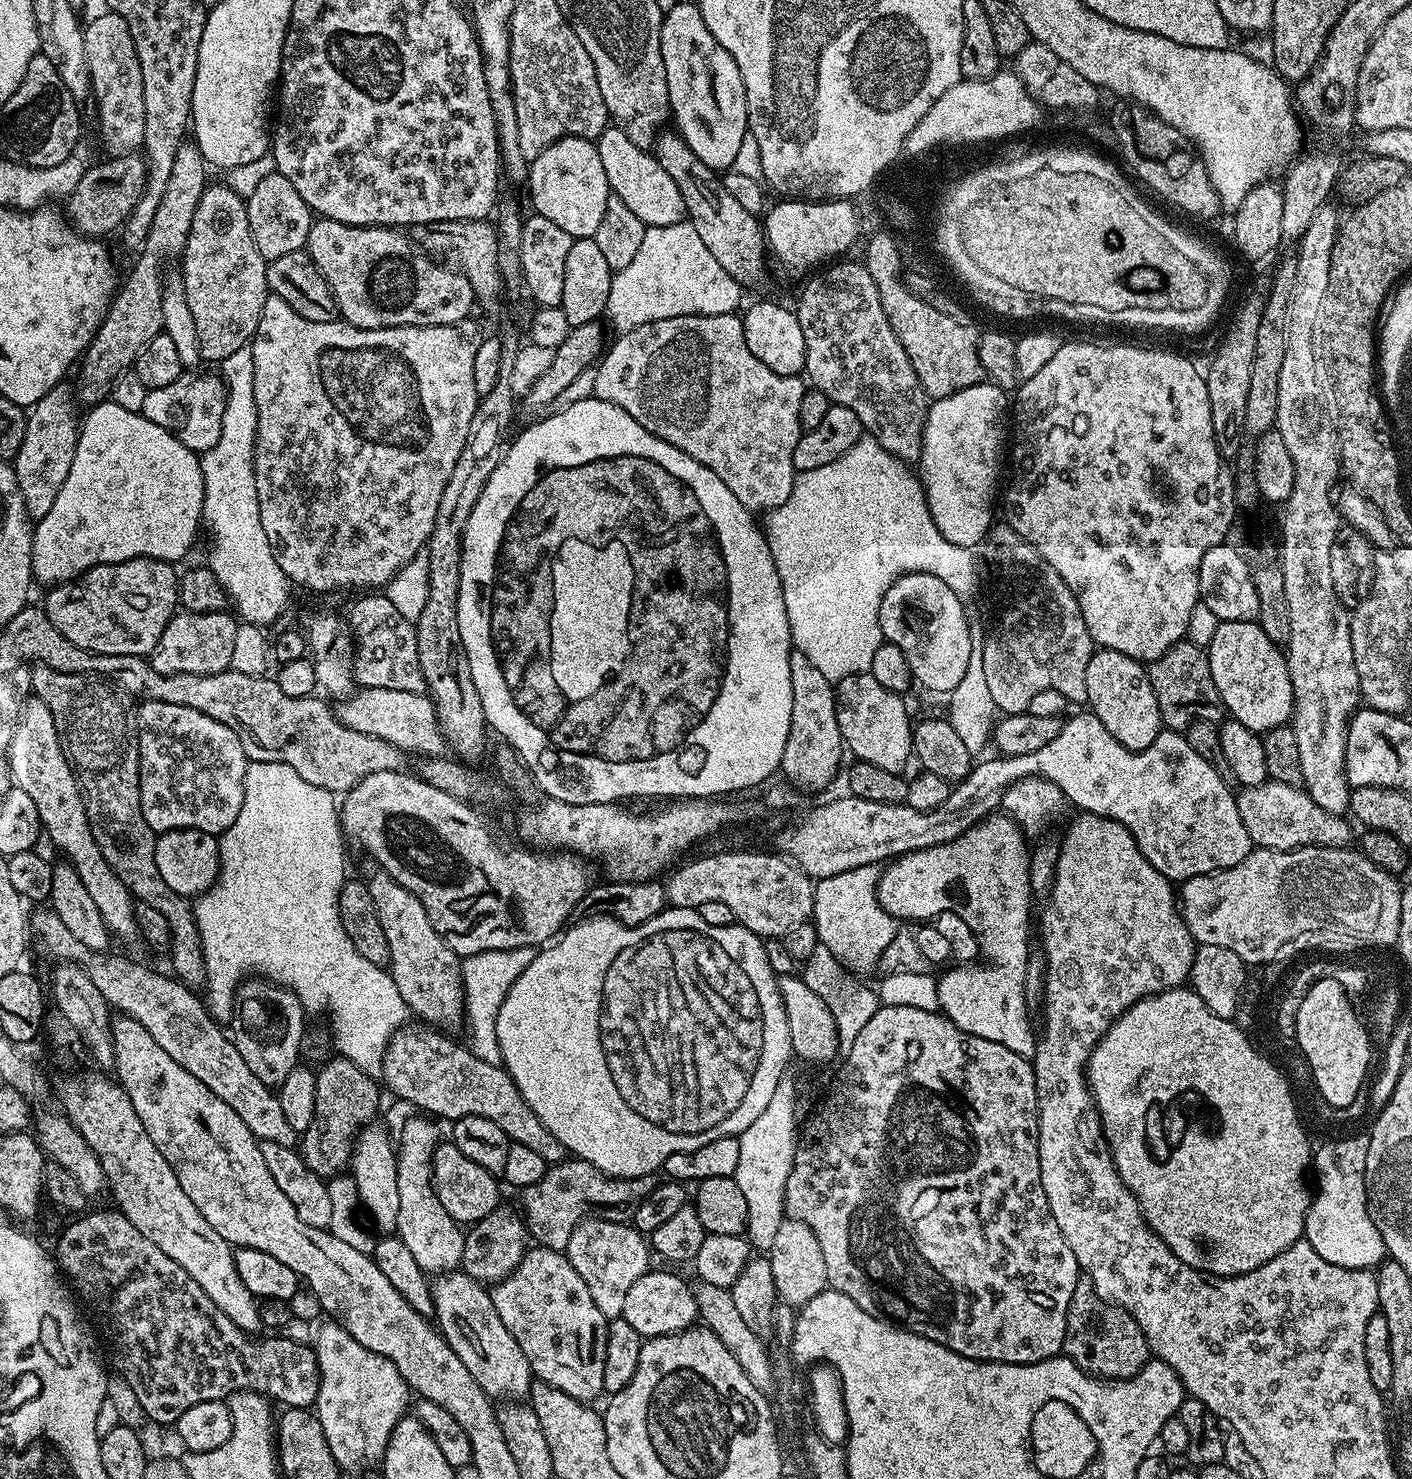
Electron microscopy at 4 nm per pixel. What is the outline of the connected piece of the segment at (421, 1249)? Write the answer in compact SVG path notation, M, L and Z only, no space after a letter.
M417 1114L406 1122L404 1131L398 1136L398 1189L399 1205L395 1235L414 1254L418 1266L426 1274L447 1274L461 1267L465 1229L457 1224L438 1202L436 1187L432 1185L432 1159L434 1150L442 1142L440 1124L424 1114Z

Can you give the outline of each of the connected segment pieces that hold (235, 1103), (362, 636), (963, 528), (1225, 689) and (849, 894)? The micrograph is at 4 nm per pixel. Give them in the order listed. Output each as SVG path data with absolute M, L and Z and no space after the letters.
M44 906L41 912L31 913L30 932L36 935L40 948L48 956L53 956L56 962L75 962L81 965L84 971L90 974L94 986L102 990L102 998L113 1009L119 1010L123 1015L134 1018L146 1026L146 1034L174 1058L202 1086L214 1090L226 1106L246 1123L247 1128L254 1133L258 1140L278 1142L279 1145L293 1148L298 1142L298 1133L286 1120L279 1095L273 1089L267 1088L264 1083L254 1075L242 1054L234 1046L231 1035L224 1032L215 1016L212 1015L209 1005L200 1000L193 989L181 984L171 975L163 976L144 964L135 964L132 960L119 960L113 954L91 952L62 924L62 919L52 911L51 907Z
M364 594L352 608L350 631L354 641L352 674L360 688L424 692L424 678L418 660L418 638L413 621L398 614L387 594Z
M981 382L949 396L941 396L928 405L918 461L918 479L924 485L924 497L934 518L934 526L938 526L942 538L946 538L946 542L954 542L954 546L975 549L976 544L983 545L994 523L992 499L998 496L996 483L1000 480L1000 459L1006 456L1004 420L1006 424L1009 408L1009 393L991 382Z
M1220 621L1206 651L1214 686L1218 686L1220 701L1231 719L1246 726L1246 730L1261 734L1291 721L1294 686L1290 680L1288 657L1281 645L1266 638L1266 630L1262 630L1257 621Z
M871 864L834 874L814 884L811 923L816 926L816 939L834 954L834 958L852 970L872 968L898 929L896 917L883 908L876 893L880 874L881 869Z

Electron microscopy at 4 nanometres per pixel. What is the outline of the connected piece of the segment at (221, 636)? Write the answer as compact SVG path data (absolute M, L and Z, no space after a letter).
M177 611L172 621L166 626L166 630L162 630L162 638L152 651L150 662L154 670L162 674L202 674L205 676L229 671L237 625L237 617L227 611Z

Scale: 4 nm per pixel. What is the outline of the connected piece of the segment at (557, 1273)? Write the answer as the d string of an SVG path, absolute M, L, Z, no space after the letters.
M532 1246L527 1249L518 1266L508 1277L491 1289L494 1310L502 1318L502 1326L514 1334L514 1342L522 1346L522 1354L532 1367L532 1375L541 1384L549 1384L570 1398L592 1402L596 1395L604 1392L602 1373L606 1366L606 1334L609 1320L598 1310L586 1282L582 1282L578 1270L570 1266L564 1252Z

